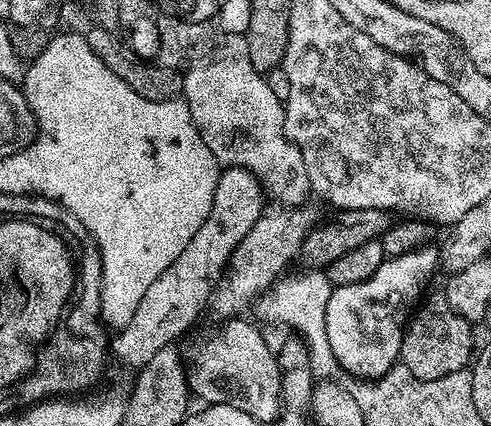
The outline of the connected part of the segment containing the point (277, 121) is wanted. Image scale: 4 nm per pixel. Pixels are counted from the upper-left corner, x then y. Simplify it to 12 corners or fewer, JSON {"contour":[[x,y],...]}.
{"contour":[[228,36],[184,70],[203,143],[278,206],[311,197],[286,106]]}

